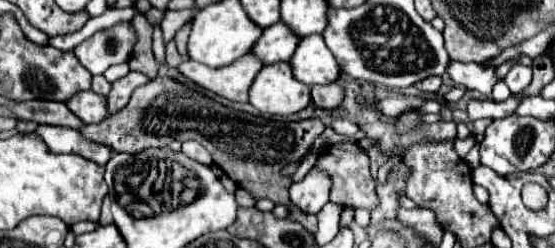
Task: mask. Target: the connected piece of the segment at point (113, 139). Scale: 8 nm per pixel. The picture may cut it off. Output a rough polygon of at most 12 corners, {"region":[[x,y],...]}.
{"region":[[168,77],[82,135],[114,153],[202,143],[256,199],[326,125],[232,111]]}

